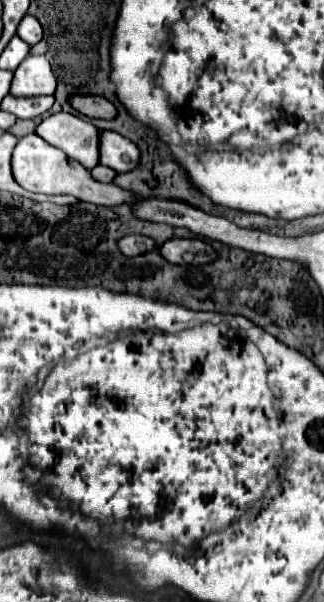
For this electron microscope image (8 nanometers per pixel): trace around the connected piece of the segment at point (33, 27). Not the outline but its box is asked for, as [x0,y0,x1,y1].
[18,16,42,46]

